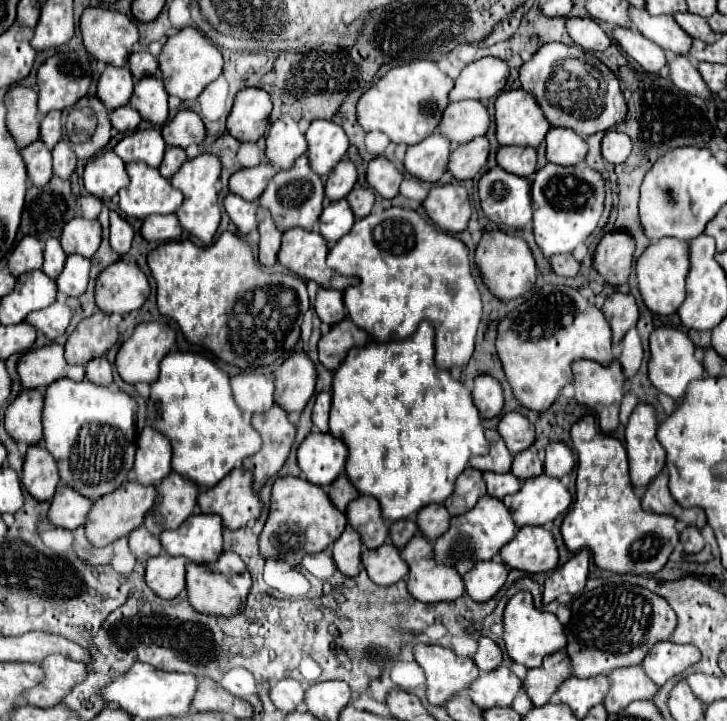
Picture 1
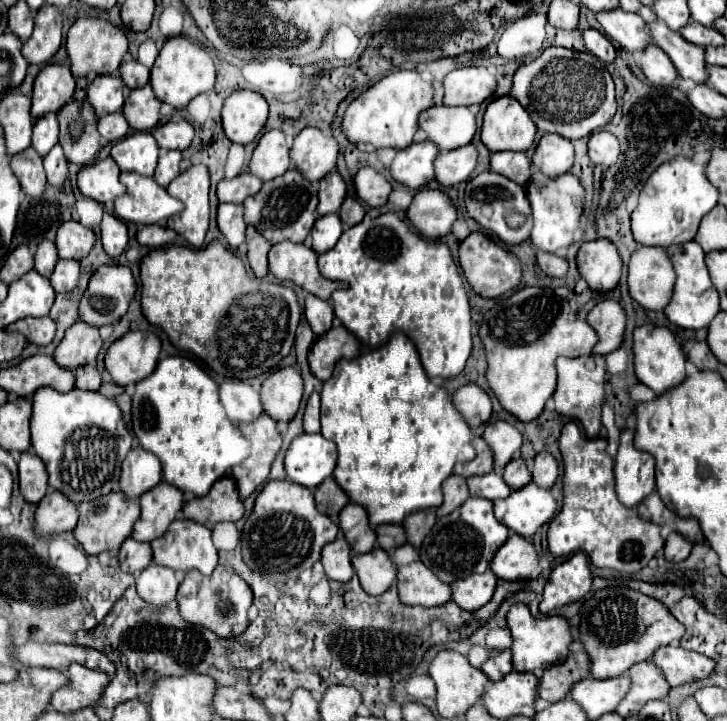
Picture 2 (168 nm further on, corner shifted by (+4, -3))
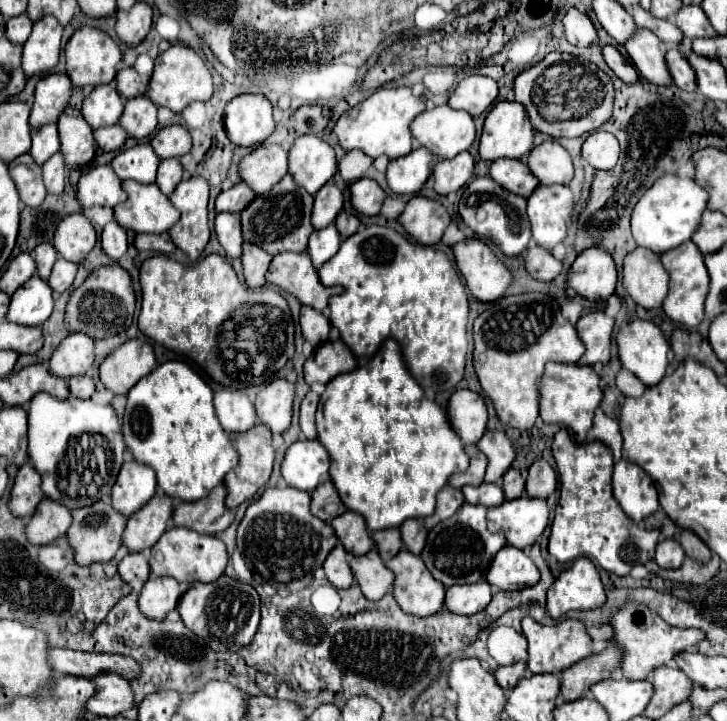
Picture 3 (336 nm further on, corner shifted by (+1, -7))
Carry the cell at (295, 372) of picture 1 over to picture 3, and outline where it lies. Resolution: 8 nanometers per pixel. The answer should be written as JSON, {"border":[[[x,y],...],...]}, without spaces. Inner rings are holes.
{"border":[[[275,379],[259,391],[255,399],[257,417],[273,433],[283,433],[291,425],[295,385],[287,379]]]}

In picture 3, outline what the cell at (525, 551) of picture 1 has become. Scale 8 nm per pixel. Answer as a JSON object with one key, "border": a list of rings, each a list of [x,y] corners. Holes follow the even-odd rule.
{"border":[[[505,545],[493,559],[487,573],[487,581],[495,589],[513,589],[513,585],[529,587],[539,581],[539,569],[531,563],[531,557],[517,547]]]}

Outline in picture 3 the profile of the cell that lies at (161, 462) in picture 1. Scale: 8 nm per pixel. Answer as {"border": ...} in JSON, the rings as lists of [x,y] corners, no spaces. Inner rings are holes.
{"border":[[[135,459],[125,461],[119,471],[119,479],[111,491],[113,507],[129,517],[155,495],[155,489],[157,477],[149,465],[137,463]]]}

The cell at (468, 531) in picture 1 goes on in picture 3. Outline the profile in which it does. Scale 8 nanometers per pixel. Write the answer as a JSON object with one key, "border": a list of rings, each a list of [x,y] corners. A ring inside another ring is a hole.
{"border":[[[465,503],[455,515],[439,523],[429,531],[427,545],[421,553],[423,563],[431,571],[431,575],[441,581],[445,587],[457,585],[457,583],[477,583],[483,581],[493,557],[501,547],[507,545],[507,539],[503,531],[489,531],[487,527],[487,507],[483,505],[469,505]]]}

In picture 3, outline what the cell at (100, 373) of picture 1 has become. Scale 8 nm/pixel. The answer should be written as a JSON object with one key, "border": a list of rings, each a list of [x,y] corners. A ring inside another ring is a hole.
{"border":[[[89,375],[71,377],[69,379],[69,391],[71,391],[71,395],[75,395],[79,399],[91,399],[91,395],[95,393],[95,383]]]}

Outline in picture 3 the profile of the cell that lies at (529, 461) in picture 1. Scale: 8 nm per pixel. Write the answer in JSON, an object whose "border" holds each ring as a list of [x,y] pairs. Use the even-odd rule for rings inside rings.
{"border":[[[511,467],[503,475],[503,491],[505,491],[507,499],[517,499],[519,495],[525,493],[525,479],[523,479],[523,475],[521,475],[519,469]]]}

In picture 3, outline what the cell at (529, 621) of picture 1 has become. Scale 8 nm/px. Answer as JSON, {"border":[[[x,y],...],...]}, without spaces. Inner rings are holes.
{"border":[[[525,617],[521,621],[521,629],[523,629],[525,639],[529,641],[527,669],[531,673],[555,673],[557,675],[591,653],[591,637],[587,635],[585,625],[577,619],[563,619],[555,625],[541,625],[535,619]]]}

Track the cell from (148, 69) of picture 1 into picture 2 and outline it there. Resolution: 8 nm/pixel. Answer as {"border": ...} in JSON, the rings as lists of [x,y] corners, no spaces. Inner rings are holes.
{"border":[[[126,59],[120,65],[120,79],[124,81],[124,85],[128,89],[138,89],[138,87],[148,85],[148,81],[150,81],[150,69],[144,67],[144,65],[140,65],[134,59]]]}

